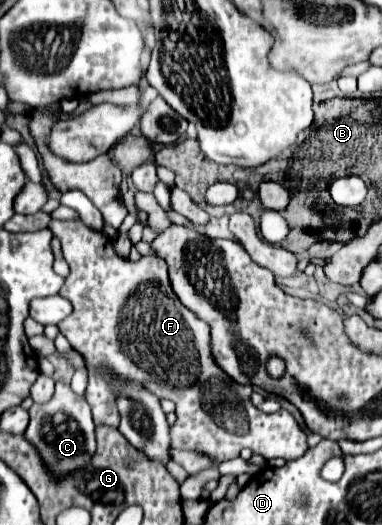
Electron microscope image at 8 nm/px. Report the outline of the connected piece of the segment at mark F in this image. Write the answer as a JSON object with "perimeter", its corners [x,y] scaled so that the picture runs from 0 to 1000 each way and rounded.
{"perimeter":[[[134,419],[128,434],[144,450],[160,453],[165,488],[181,503],[181,526],[170,530],[154,560],[191,579],[191,594],[170,610],[160,610],[149,625],[160,636],[170,636],[181,655],[223,678],[238,697],[223,758],[238,773],[238,789],[254,811],[312,811],[301,754],[280,739],[280,728],[270,728],[270,720],[243,709],[254,697],[285,693],[306,716],[374,728],[416,758],[442,758],[463,770],[463,804],[448,830],[453,853],[510,857],[552,872],[563,888],[589,876],[620,872],[636,853],[657,853],[668,865],[688,865],[699,876],[772,876],[804,861],[804,830],[751,781],[730,781],[720,789],[694,789],[673,781],[652,762],[657,747],[641,747],[631,731],[605,728],[605,720],[568,701],[547,674],[542,629],[526,629],[526,617],[510,617],[510,598],[490,590],[448,552],[432,495],[421,495],[416,488],[374,488],[364,499],[322,495],[306,488],[296,465],[270,442],[238,438],[212,419]]]}

